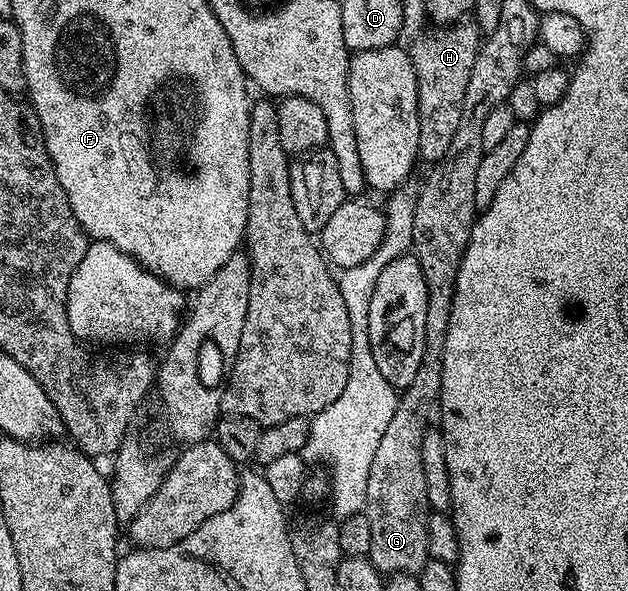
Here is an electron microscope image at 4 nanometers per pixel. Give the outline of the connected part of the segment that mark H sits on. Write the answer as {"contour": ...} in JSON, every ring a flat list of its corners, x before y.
{"contour":[[465,19,441,28,421,45,411,46,412,66,418,83,418,123,420,124,421,162,439,163,454,140,454,131,462,120,462,99,470,84,470,70,480,50,482,34,475,20]]}

